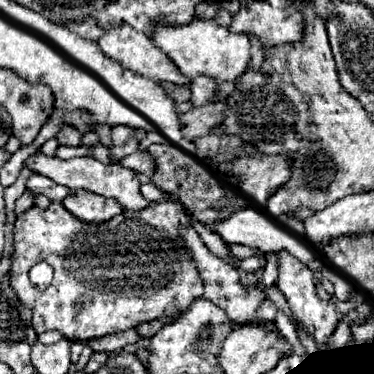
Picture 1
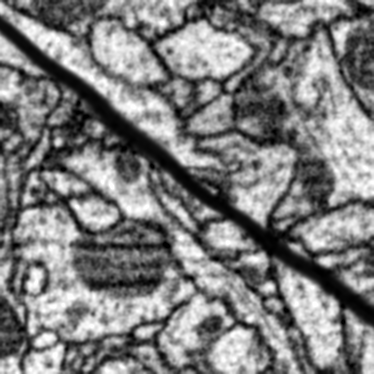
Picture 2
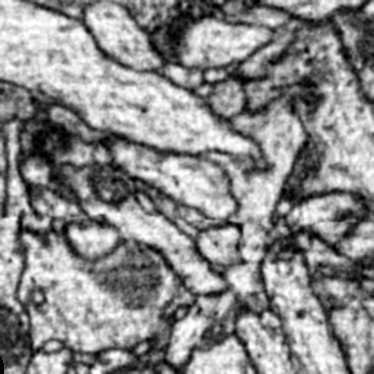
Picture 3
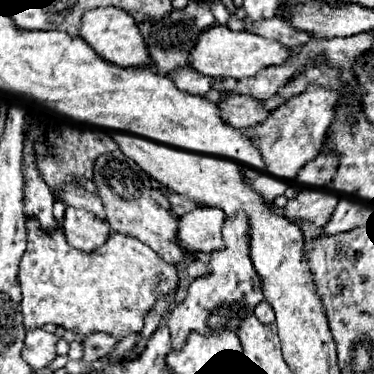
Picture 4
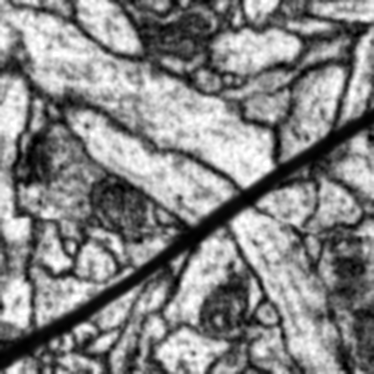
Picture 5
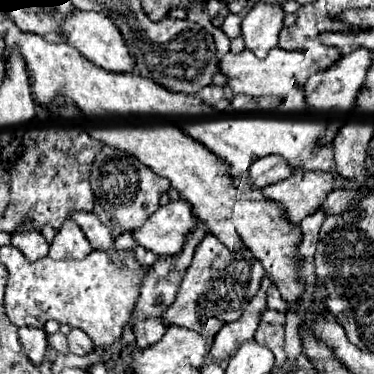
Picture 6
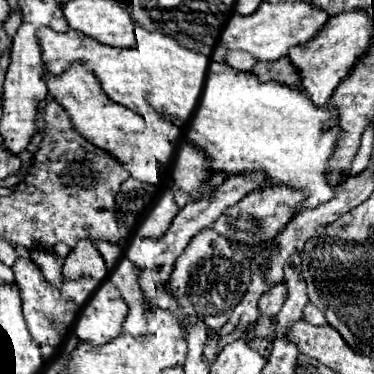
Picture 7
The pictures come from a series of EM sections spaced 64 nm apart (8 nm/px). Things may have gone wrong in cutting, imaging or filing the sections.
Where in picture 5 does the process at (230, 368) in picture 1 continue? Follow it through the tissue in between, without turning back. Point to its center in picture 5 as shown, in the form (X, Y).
(187, 355)

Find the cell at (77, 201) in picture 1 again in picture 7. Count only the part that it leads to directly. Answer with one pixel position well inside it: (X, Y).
(86, 262)

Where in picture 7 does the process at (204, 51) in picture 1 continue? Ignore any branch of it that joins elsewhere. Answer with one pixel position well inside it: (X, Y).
(276, 28)

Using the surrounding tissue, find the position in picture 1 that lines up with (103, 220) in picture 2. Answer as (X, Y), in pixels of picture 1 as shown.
(103, 219)

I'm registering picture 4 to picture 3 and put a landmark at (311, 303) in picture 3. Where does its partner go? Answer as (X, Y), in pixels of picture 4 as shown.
(304, 291)

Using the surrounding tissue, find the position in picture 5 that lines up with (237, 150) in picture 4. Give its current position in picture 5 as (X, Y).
(247, 153)

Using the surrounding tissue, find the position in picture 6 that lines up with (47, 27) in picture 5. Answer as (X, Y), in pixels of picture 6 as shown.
(51, 56)

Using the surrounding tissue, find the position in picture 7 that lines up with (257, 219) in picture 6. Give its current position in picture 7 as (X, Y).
(245, 228)

